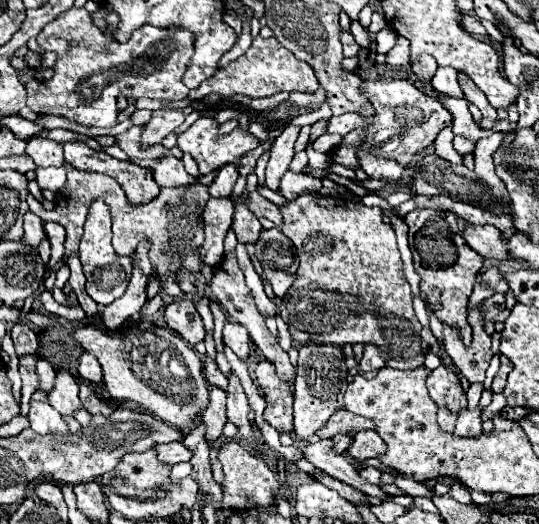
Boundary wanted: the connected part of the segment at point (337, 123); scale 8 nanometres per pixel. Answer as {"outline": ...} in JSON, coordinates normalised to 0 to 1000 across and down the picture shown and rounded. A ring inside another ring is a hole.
{"outline":[[[638,216],[638,219],[627,219],[627,223],[612,223],[609,231],[609,254],[631,254],[635,261],[660,246],[660,242],[675,242],[679,231],[668,223],[668,219],[657,219],[657,216]]]}

